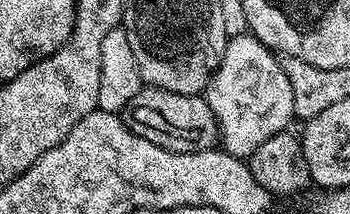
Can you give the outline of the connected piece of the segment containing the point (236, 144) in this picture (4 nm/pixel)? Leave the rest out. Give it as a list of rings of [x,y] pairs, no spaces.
[[[254,34],[233,36],[205,89],[207,105],[219,123],[219,140],[222,151],[240,158],[250,158],[273,134],[284,131],[293,120],[293,86],[285,74],[276,53]]]

